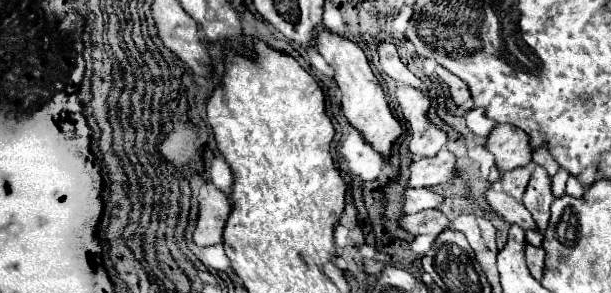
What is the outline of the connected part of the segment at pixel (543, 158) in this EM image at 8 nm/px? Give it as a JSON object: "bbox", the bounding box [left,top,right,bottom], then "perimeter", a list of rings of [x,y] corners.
{"bbox":[533,148,559,178],"perimeter":[[[541,148],[541,150],[537,150],[537,154],[533,156],[533,162],[535,162],[535,164],[539,164],[539,166],[543,166],[551,178],[553,178],[553,176],[557,174],[557,170],[559,170],[559,166],[553,162],[553,158],[549,156],[549,152],[547,152],[547,150],[543,150],[543,148]]]}

